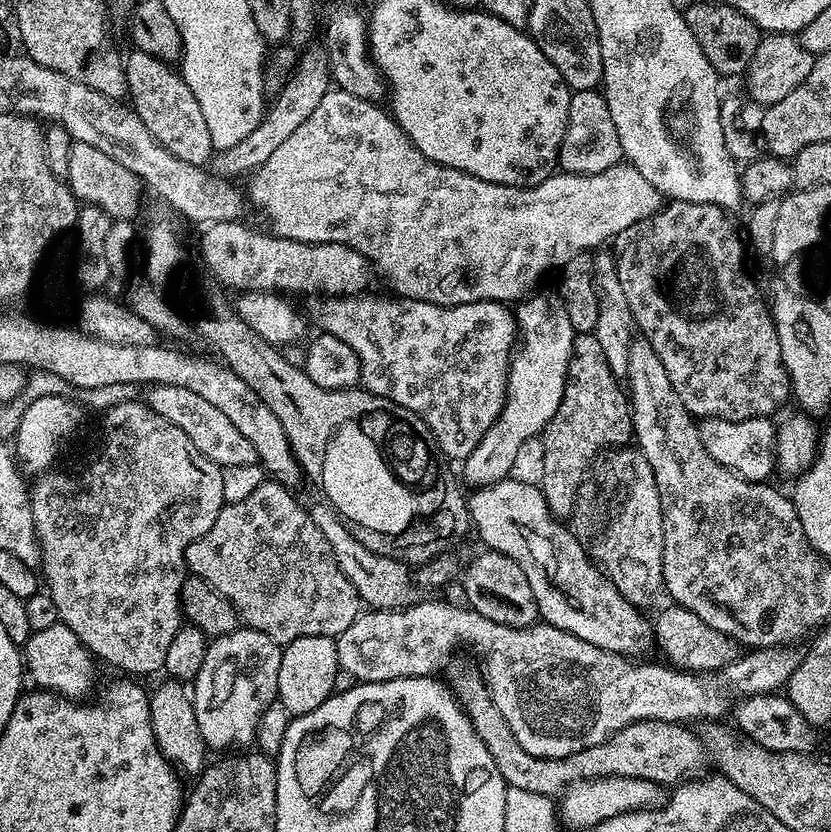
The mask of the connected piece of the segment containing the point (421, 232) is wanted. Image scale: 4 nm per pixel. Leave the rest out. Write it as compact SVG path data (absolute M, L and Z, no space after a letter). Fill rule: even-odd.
M329 90L318 102L318 107L262 166L251 173L248 184L248 196L252 199L252 204L268 219L267 227L273 233L282 238L290 238L298 242L310 242L311 244L325 244L334 242L342 246L350 246L358 250L372 263L373 269L377 273L384 275L384 280L393 288L391 291L397 297L405 300L421 300L427 304L440 304L443 308L450 306L462 306L470 302L482 302L483 300L499 300L501 302L520 302L533 291L531 289L539 282L540 276L544 276L548 271L559 269L574 254L579 252L591 253L592 248L599 244L611 241L626 226L634 226L634 222L642 222L650 214L654 214L662 206L662 197L658 189L650 186L642 174L638 174L635 163L621 162L613 166L610 170L602 170L602 174L590 174L589 176L575 176L572 172L557 171L549 174L540 184L533 184L523 188L506 186L505 184L495 184L486 182L482 178L474 178L462 170L454 170L426 158L415 148L408 137L396 127L395 120L382 109L379 103L371 100L363 100L354 94L346 94L339 90Z

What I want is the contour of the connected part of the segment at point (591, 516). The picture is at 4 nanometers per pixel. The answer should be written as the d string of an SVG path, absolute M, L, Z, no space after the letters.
M624 446L605 455L599 461L600 469L598 464L590 478L580 485L580 490L576 493L576 508L570 517L570 527L588 551L588 555L611 580L618 594L622 594L626 602L645 606L644 604L650 603L664 588L662 506L658 498L658 486L654 482L654 470L650 470L650 462L646 462L643 451L631 452L630 449L631 447Z

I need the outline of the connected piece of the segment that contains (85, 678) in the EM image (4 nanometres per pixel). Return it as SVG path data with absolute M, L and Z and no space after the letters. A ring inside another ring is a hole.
M59 622L48 624L45 628L37 627L22 646L22 659L26 665L26 672L37 682L37 689L54 692L77 702L87 697L84 695L91 690L92 679L96 676L97 665L88 647L76 637L70 626Z

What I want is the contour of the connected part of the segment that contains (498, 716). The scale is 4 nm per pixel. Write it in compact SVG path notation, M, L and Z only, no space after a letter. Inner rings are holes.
M483 675L456 676L450 680L450 687L456 695L456 701L463 706L465 714L470 718L474 730L478 730L478 736L482 738L482 742L486 742L490 758L494 758L508 788L530 790L530 794L556 798L580 781L602 780L607 776L646 779L663 786L676 786L685 778L695 777L699 773L696 771L706 764L703 739L696 738L692 748L660 748L662 725L659 720L644 720L641 724L635 725L634 731L625 731L622 736L624 745L621 748L612 748L613 746L587 748L578 750L566 758L543 760L526 754L526 750L518 746L514 730L510 730L506 718L502 718L502 710L494 706Z

